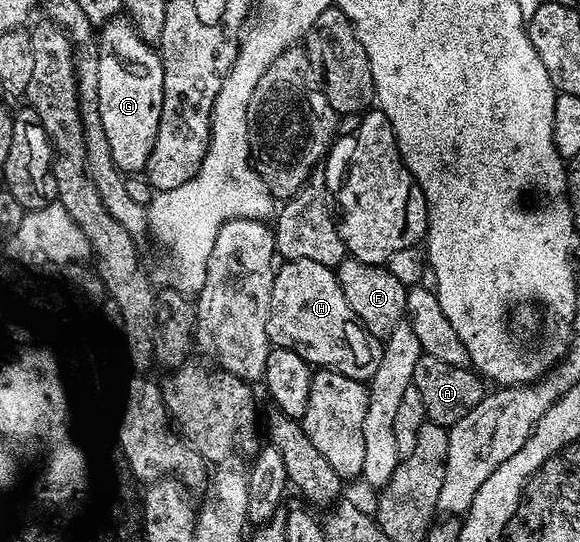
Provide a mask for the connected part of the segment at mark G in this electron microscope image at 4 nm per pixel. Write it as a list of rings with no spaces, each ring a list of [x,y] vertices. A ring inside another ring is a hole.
[[[114,19],[103,25],[99,31],[99,119],[103,123],[103,135],[107,135],[107,144],[111,146],[111,159],[125,175],[144,174],[145,164],[151,159],[155,141],[159,135],[159,119],[163,115],[163,63],[160,52],[150,42],[144,41],[132,21],[128,19]]]

